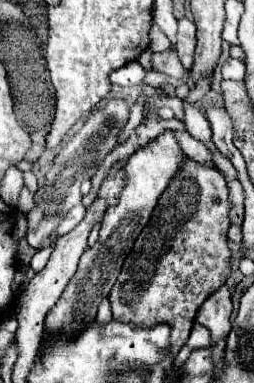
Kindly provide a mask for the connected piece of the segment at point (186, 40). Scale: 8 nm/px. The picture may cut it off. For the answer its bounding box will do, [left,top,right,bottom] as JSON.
[177,19,195,65]

